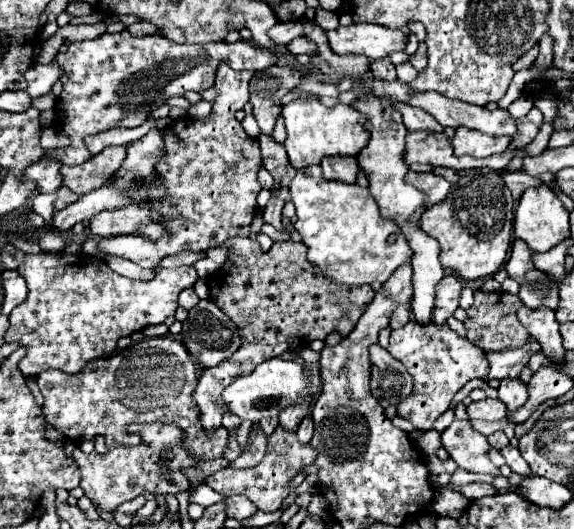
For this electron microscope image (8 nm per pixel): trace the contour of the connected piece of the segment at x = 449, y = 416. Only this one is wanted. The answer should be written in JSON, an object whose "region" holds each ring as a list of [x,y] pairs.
{"region":[[[448,409],[433,424],[432,429],[442,433],[455,420],[455,410]]]}

